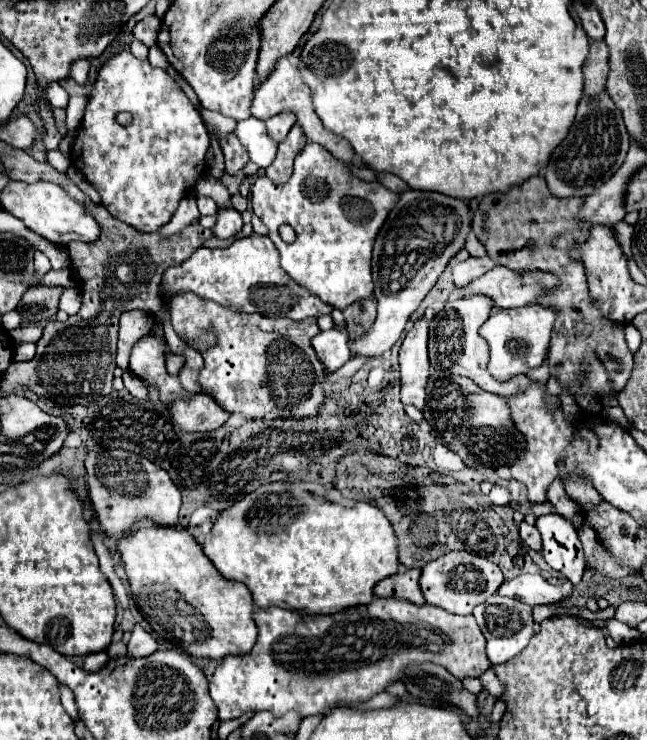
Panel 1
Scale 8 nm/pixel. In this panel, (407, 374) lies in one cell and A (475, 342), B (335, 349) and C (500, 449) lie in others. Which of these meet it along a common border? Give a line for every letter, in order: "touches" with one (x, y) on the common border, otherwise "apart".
A: touches (426, 345)
B: apart
C: touches (426, 389)

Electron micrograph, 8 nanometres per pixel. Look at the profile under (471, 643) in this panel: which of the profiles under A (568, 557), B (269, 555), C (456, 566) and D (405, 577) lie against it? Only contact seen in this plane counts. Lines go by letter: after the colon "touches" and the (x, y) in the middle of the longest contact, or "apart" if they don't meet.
A: apart
B: touches (313, 614)
C: touches (448, 611)
D: touches (399, 597)

